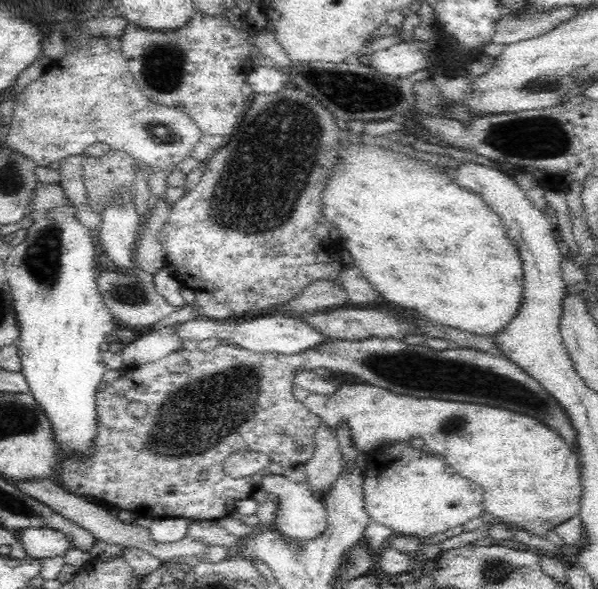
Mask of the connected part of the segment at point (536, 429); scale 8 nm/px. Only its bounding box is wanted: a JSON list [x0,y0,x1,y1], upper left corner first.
[303,384,582,537]

